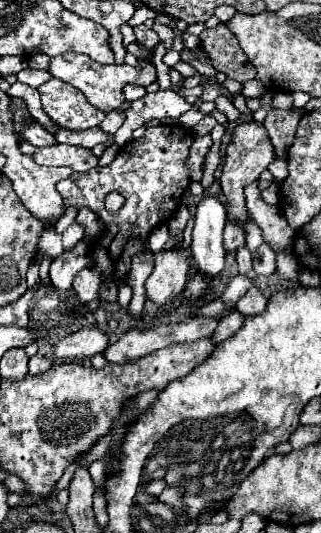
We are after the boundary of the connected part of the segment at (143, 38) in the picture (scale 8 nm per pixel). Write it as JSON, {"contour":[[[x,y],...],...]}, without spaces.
{"contour":[[[138,25],[138,27],[134,27],[134,31],[136,31],[136,37],[138,37],[138,45],[142,49],[146,49],[146,51],[150,51],[152,47],[156,47],[158,41],[160,41],[158,35],[156,35],[156,31],[152,31],[146,25]]]}

